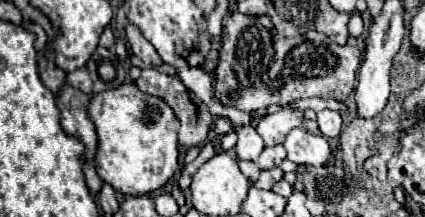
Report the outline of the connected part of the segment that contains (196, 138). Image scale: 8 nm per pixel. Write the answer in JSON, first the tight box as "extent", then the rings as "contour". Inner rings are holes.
{"extent":[135,69,213,147],"contour":[[[141,69],[141,75],[135,83],[143,93],[165,99],[169,107],[175,111],[181,123],[179,127],[181,145],[195,147],[207,139],[207,133],[213,127],[213,115],[209,113],[207,105],[201,103],[195,97],[195,93],[191,93],[183,83],[155,69]]]}

